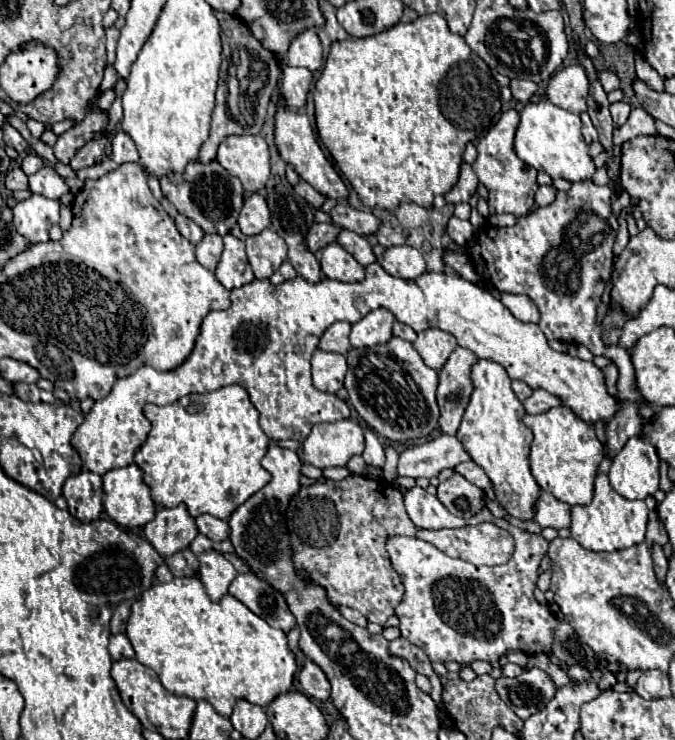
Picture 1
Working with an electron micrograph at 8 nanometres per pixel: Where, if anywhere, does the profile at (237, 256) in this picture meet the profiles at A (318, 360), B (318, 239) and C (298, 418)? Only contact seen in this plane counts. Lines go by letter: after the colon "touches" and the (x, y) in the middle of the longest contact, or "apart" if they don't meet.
A: apart
B: apart
C: touches (241, 285)

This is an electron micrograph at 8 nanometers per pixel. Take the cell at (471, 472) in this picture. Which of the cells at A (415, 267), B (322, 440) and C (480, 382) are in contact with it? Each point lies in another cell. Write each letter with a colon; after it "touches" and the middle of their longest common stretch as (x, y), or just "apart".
A: apart
B: apart
C: touches (487, 476)

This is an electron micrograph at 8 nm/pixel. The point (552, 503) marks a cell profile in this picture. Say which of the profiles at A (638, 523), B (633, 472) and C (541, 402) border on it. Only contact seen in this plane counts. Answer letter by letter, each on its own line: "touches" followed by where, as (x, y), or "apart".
A: touches (569, 516)
B: apart
C: apart

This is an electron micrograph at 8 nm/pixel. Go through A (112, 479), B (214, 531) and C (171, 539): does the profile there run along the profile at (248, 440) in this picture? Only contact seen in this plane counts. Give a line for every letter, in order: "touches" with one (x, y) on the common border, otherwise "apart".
A: touches (144, 482)
B: touches (213, 515)
C: touches (177, 505)

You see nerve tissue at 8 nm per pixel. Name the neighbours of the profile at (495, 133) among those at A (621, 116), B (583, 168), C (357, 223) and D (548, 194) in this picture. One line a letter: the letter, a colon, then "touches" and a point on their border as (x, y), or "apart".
A: apart
B: touches (515, 149)
C: apart
D: touches (535, 194)

